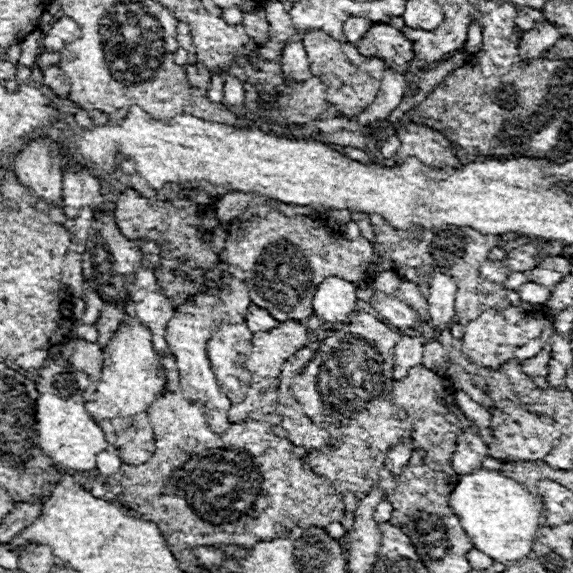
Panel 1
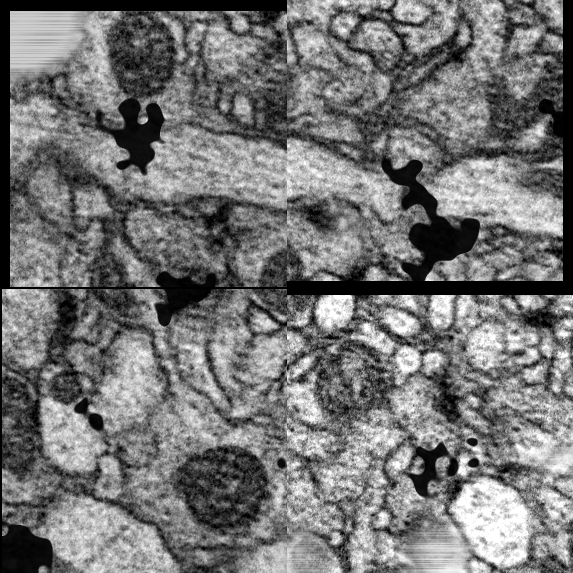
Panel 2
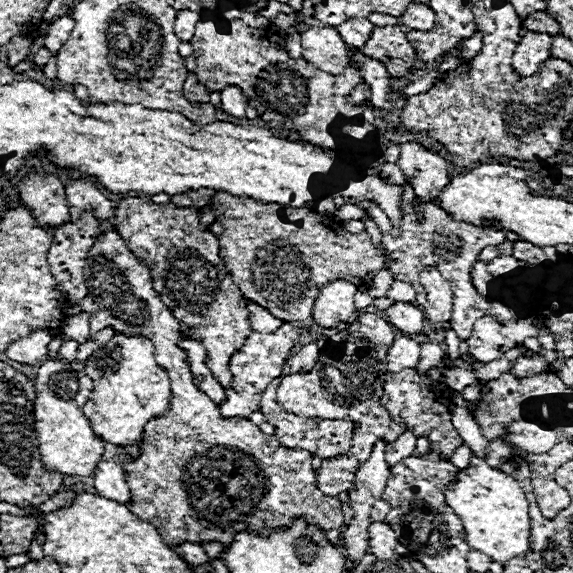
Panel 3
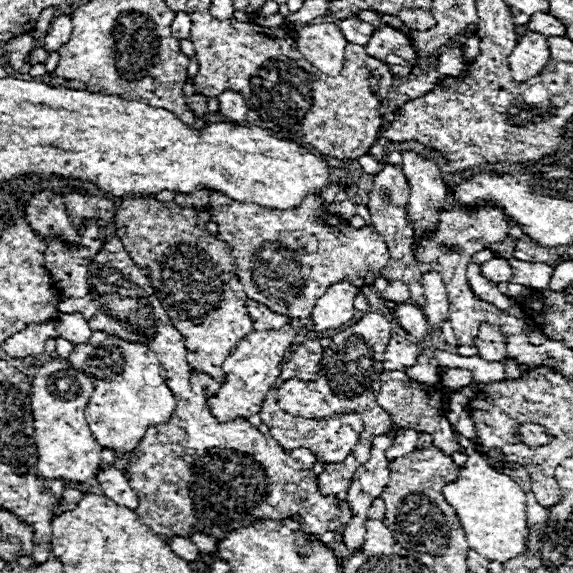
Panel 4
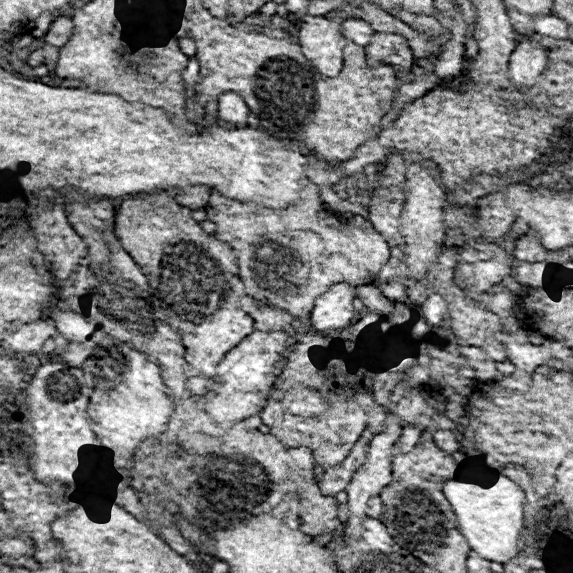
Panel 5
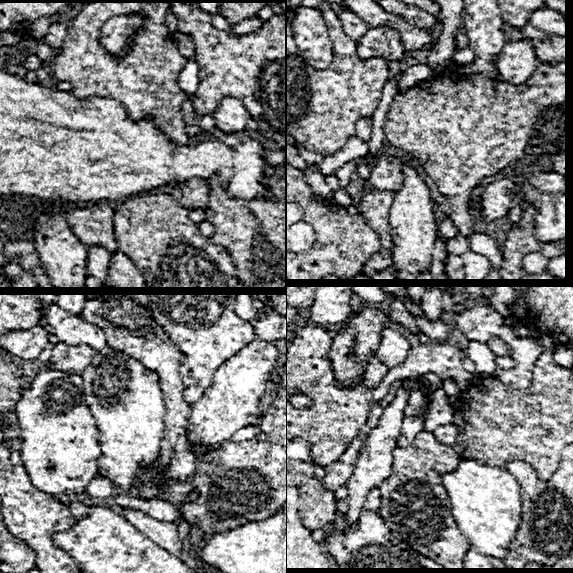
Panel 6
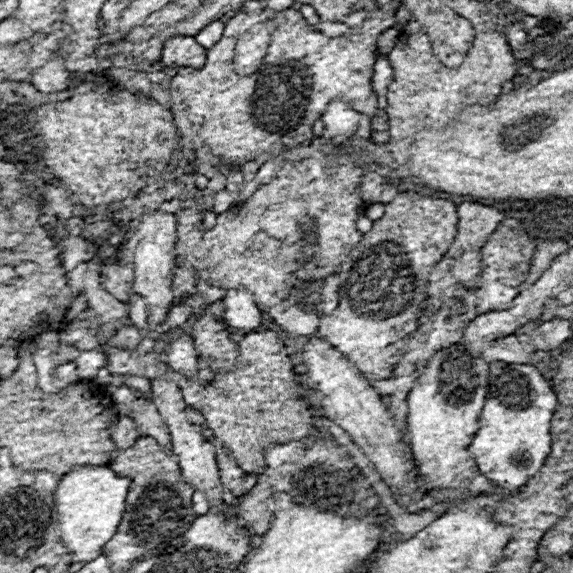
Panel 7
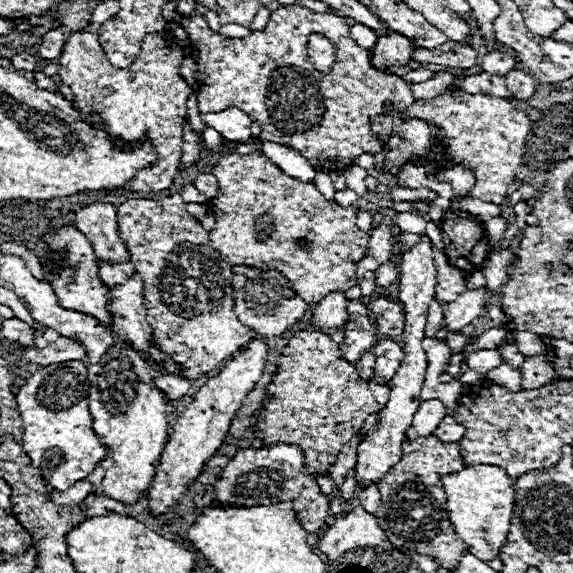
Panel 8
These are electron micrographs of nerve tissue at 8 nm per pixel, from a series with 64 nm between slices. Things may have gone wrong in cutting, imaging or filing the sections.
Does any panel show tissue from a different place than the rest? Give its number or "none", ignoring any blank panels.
none

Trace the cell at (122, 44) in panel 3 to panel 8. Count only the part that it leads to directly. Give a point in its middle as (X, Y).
(149, 100)

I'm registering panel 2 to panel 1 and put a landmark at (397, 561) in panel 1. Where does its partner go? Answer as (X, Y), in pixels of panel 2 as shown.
(397, 569)

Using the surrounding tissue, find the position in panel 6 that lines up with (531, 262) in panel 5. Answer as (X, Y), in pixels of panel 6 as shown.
(523, 254)

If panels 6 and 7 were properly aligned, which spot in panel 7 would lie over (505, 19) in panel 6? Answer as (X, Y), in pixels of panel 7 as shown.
(59, 27)

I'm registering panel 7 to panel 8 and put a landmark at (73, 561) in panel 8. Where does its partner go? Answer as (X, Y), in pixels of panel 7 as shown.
(499, 561)

